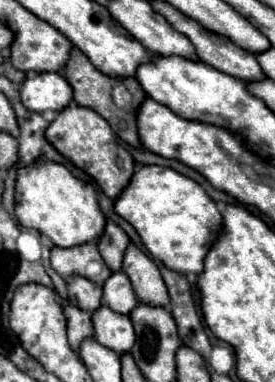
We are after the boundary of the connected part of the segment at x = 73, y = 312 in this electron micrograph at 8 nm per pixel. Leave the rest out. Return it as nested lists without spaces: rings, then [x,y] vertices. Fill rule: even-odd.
[[[65,306],[65,314],[67,314],[67,338],[69,338],[69,344],[79,354],[79,340],[83,340],[83,336],[93,336],[91,312],[79,310],[75,306]]]

